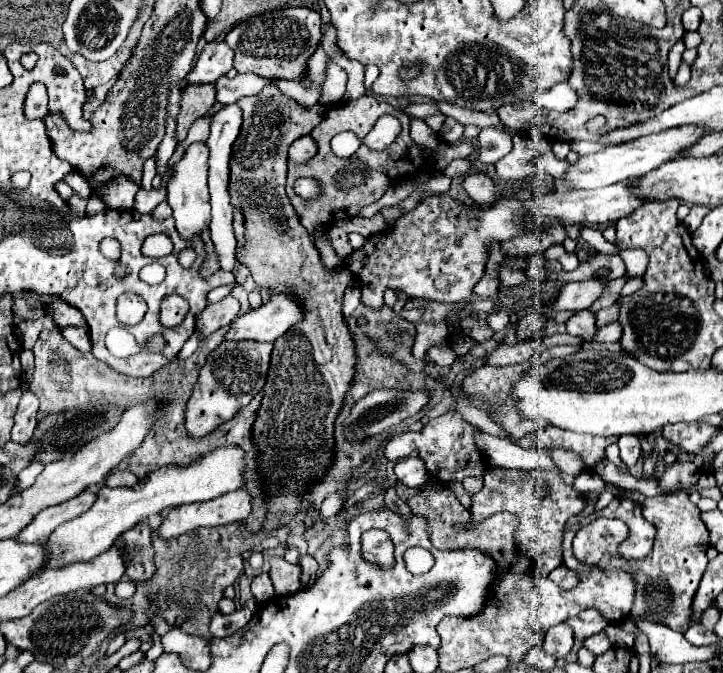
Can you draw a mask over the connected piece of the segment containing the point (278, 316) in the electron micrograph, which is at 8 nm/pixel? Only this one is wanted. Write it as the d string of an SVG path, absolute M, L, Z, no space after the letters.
M274 295L266 305L256 311L248 311L238 317L224 341L276 341L280 335L292 327L300 319L300 309L296 309L296 299L288 299L288 295Z

